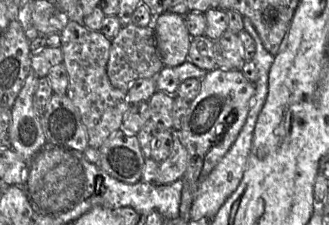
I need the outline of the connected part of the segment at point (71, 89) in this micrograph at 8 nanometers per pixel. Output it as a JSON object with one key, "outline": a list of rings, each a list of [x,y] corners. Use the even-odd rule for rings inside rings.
{"outline":[[[69,21],[60,35],[63,64],[69,77],[66,95],[78,109],[87,131],[89,146],[99,148],[108,137],[121,129],[131,105],[126,97],[127,92],[114,88],[107,75],[111,40],[100,31],[91,30],[75,21]]]}

